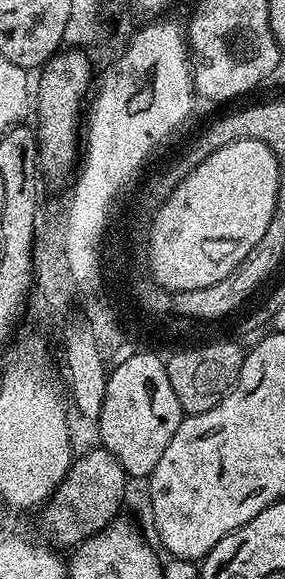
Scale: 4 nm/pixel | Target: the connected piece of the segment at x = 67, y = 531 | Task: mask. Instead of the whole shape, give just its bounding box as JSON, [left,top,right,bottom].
[39,448,130,550]

